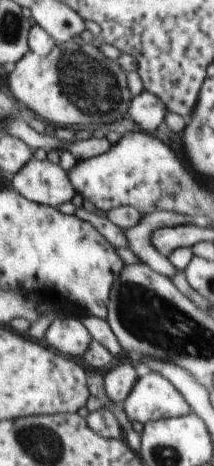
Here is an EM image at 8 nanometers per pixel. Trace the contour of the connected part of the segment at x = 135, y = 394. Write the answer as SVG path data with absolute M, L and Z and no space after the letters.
M154 372L138 377L122 409L129 422L140 424L177 418L190 413L189 403L177 387Z

